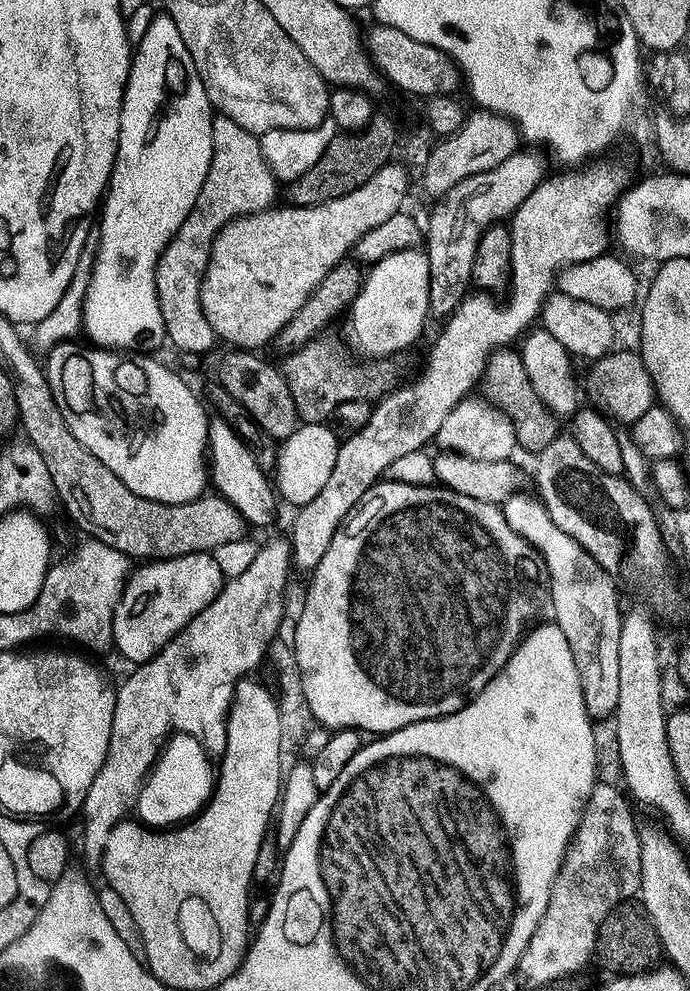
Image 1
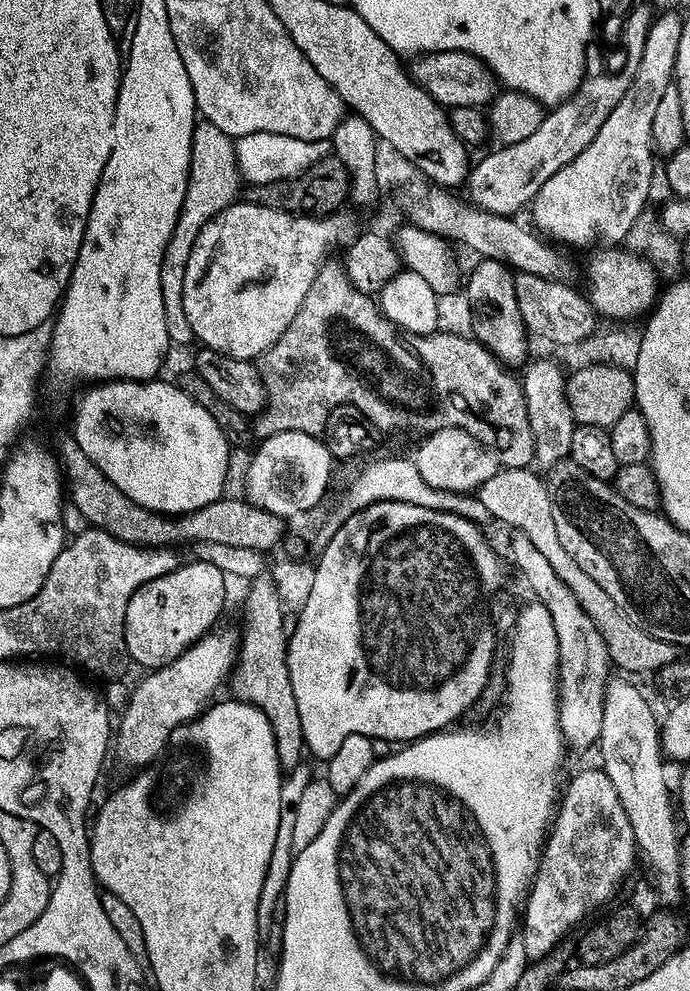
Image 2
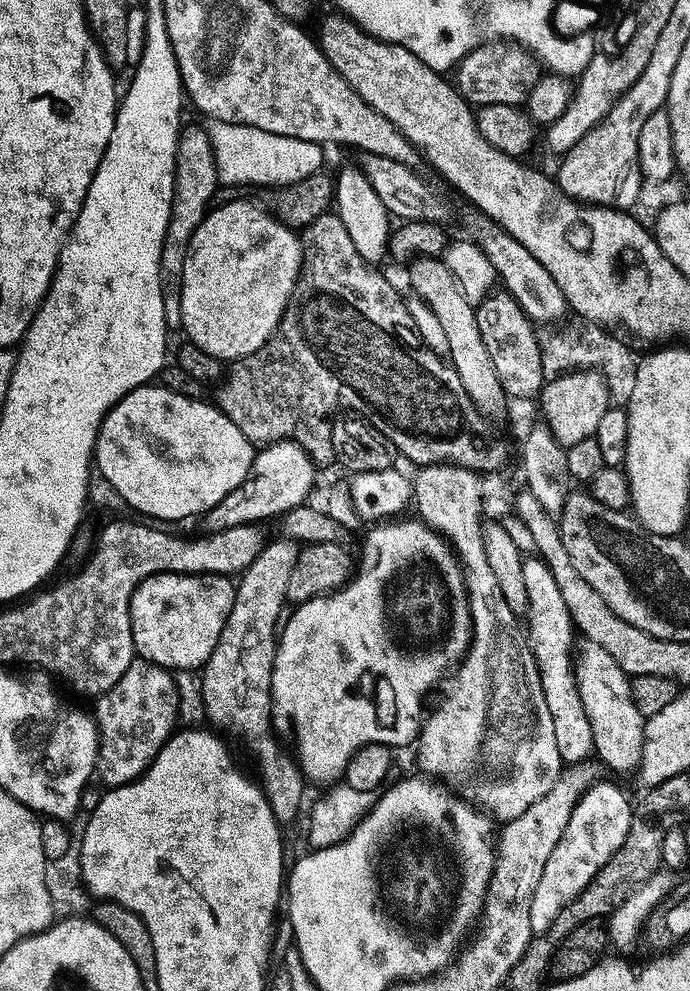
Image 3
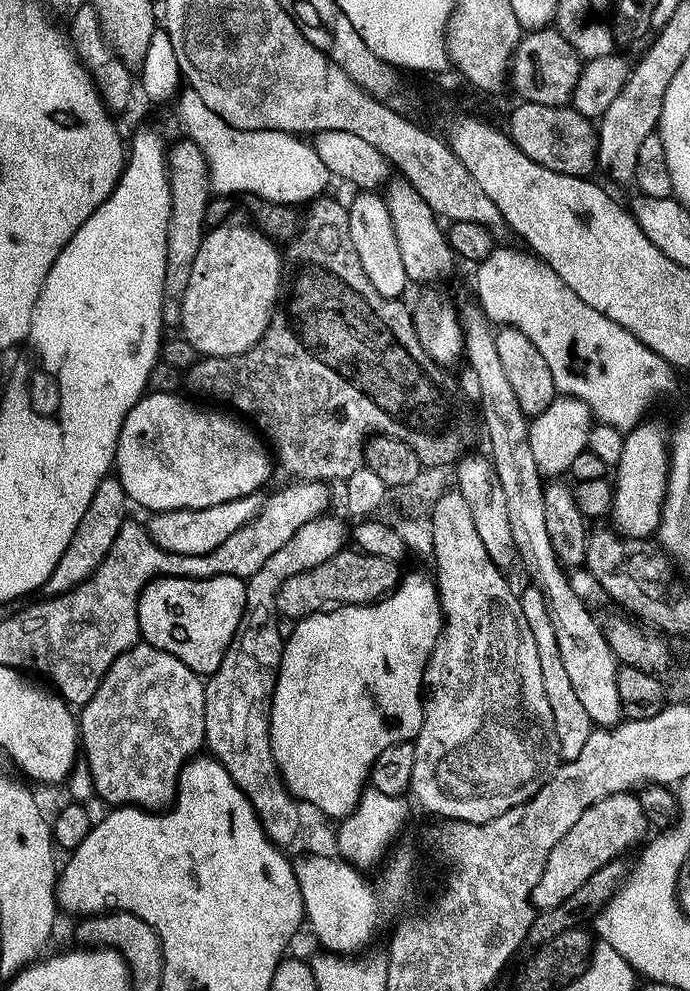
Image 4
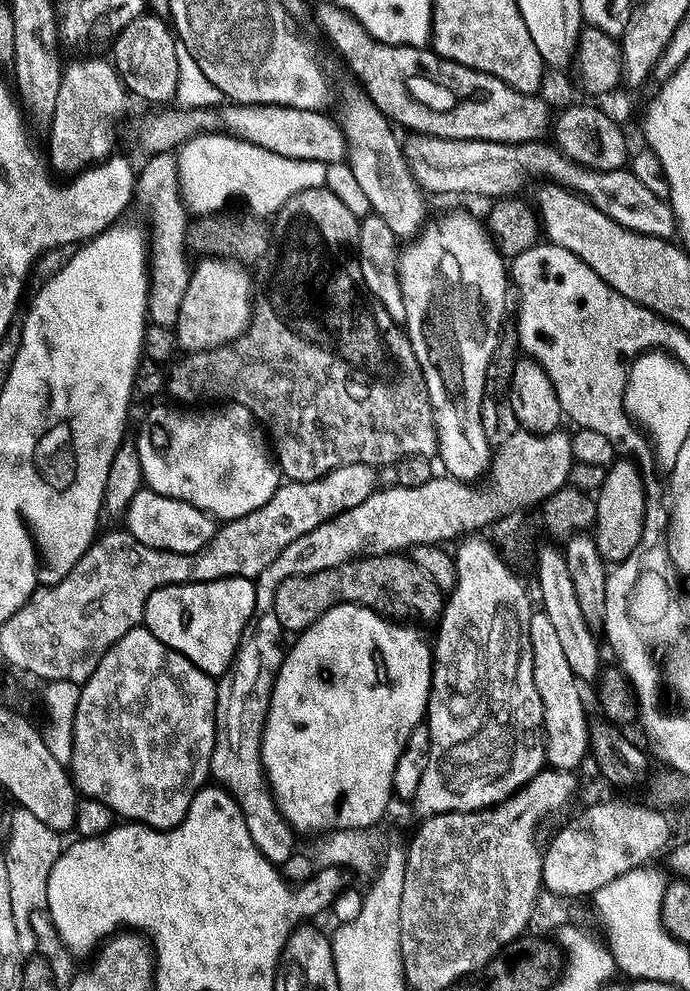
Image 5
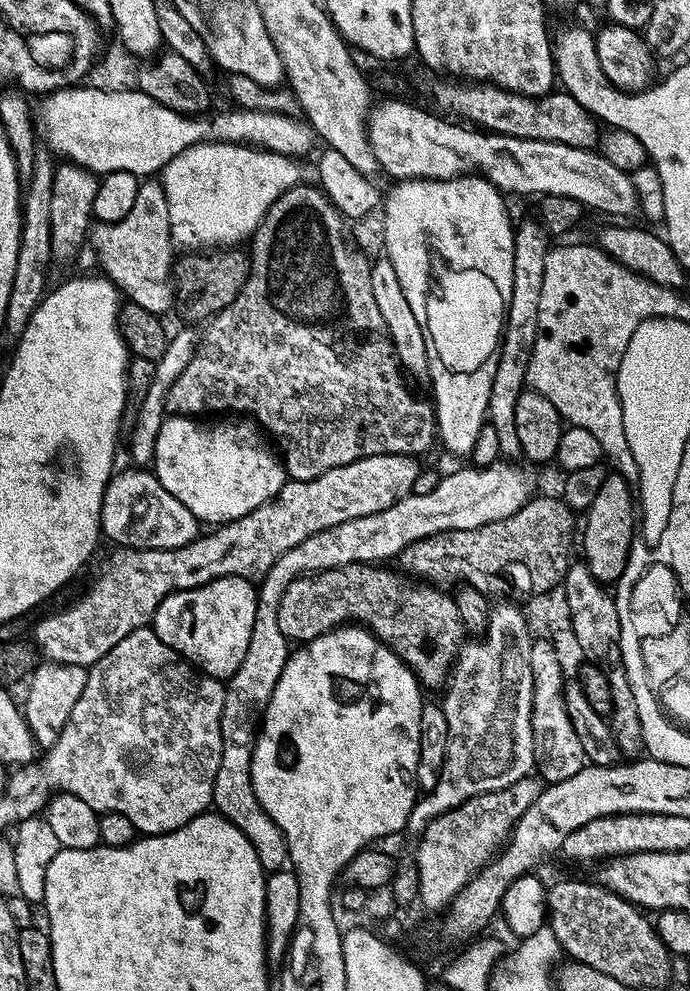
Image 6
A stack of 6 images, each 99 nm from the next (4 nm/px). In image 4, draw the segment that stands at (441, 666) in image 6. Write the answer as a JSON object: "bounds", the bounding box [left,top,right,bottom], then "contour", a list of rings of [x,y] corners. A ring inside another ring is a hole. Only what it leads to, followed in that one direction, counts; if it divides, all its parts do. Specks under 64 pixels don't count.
{"bounds":[276,550,402,622],"contour":[[[342,550],[334,554],[334,558],[326,558],[326,562],[310,570],[302,570],[302,574],[294,574],[294,578],[286,578],[276,595],[277,613],[289,622],[305,620],[307,616],[323,612],[329,606],[374,604],[399,585],[402,571],[397,561],[359,550],[348,551]]]}

